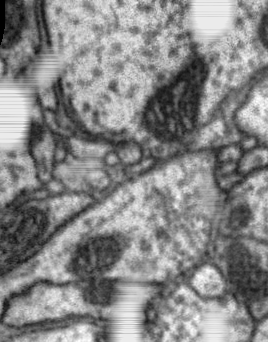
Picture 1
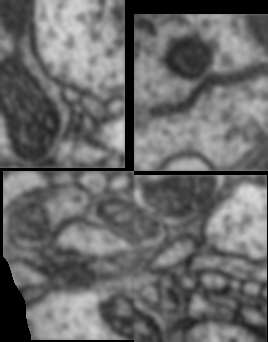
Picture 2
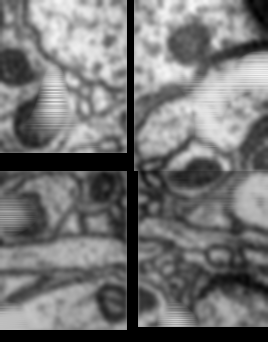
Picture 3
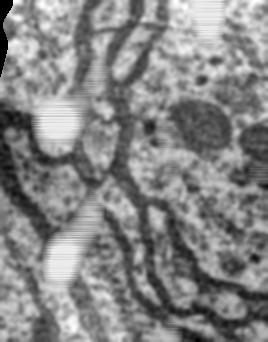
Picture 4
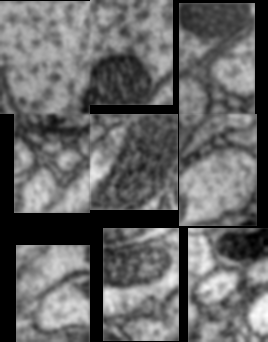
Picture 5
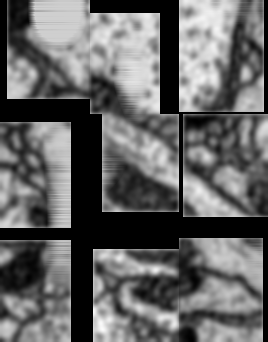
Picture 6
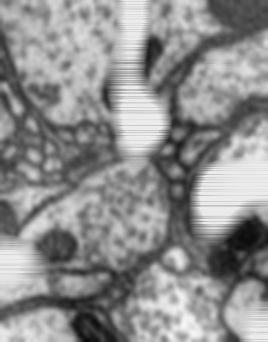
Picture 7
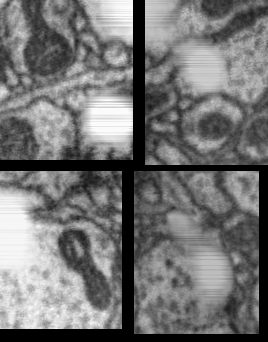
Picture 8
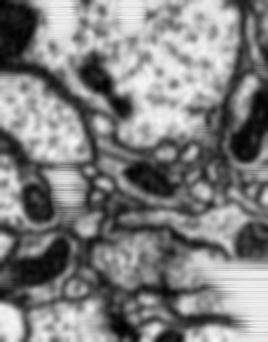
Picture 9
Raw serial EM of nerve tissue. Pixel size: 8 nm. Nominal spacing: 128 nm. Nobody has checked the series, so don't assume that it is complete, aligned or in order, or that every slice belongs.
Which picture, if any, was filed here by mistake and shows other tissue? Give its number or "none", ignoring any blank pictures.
4

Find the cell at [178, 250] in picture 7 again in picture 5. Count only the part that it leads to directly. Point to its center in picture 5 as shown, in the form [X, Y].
[194, 254]

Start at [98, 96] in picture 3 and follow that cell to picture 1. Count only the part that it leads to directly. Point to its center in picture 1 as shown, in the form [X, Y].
[130, 153]

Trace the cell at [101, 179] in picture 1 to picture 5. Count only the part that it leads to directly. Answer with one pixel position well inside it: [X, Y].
[67, 160]

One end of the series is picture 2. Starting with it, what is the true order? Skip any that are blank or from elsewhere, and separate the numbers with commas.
2, 3, 8, 9, 7, 1, 6, 5

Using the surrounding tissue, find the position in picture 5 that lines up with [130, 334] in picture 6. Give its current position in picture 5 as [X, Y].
[153, 304]

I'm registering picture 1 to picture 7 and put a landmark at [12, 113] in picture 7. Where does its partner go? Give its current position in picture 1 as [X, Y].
[56, 115]

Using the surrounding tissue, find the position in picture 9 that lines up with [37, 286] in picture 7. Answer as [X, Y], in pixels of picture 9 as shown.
[216, 315]

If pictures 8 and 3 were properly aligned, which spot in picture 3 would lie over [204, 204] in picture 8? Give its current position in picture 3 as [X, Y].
[241, 238]

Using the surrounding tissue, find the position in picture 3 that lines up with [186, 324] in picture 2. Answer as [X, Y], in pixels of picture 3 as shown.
[195, 297]

